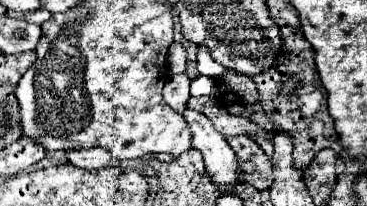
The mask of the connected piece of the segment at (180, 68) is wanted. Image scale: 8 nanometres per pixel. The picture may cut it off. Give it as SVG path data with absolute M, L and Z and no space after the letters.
M173 41L167 51L167 69L169 73L185 73L187 69L187 51L181 41Z

